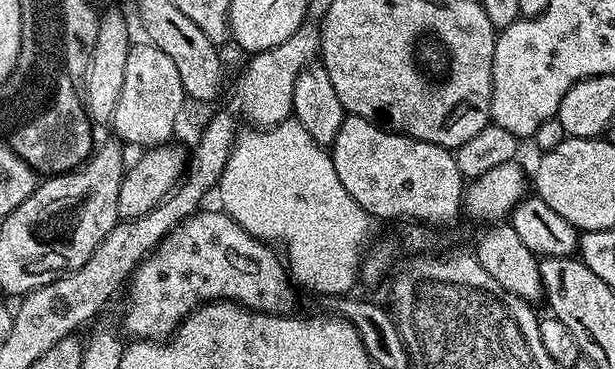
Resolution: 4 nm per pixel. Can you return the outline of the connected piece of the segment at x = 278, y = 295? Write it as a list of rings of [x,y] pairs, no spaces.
[[[198,210],[182,224],[175,225],[129,277],[124,331],[129,331],[130,337],[168,338],[186,316],[210,302],[232,302],[255,312],[289,314],[294,311],[295,284],[282,257],[277,257],[266,241],[247,234],[226,212],[205,211]]]

